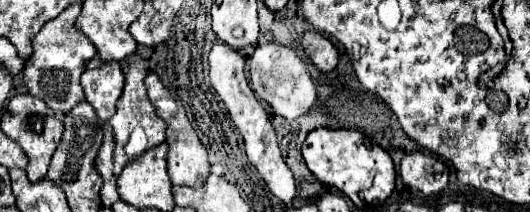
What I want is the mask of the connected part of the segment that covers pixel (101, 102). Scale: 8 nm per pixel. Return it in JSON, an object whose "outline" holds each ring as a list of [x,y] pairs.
{"outline":[[[99,57],[87,61],[81,75],[81,85],[85,91],[85,101],[91,103],[99,119],[111,119],[115,115],[117,99],[123,91],[123,73],[119,63],[101,63]]]}

